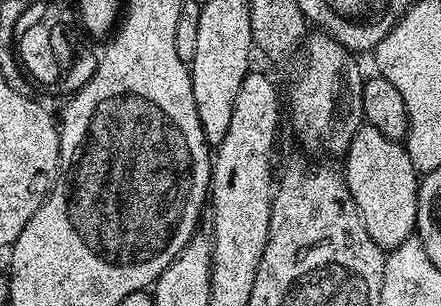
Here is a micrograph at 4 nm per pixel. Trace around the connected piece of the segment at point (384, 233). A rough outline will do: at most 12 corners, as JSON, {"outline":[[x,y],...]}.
{"outline":[[361,125],[342,174],[379,247],[413,238],[418,172]]}

